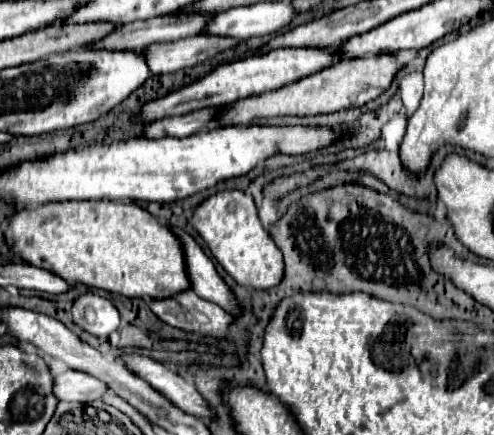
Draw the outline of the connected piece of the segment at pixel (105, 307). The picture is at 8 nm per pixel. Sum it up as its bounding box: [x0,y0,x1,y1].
[72,293,120,339]

